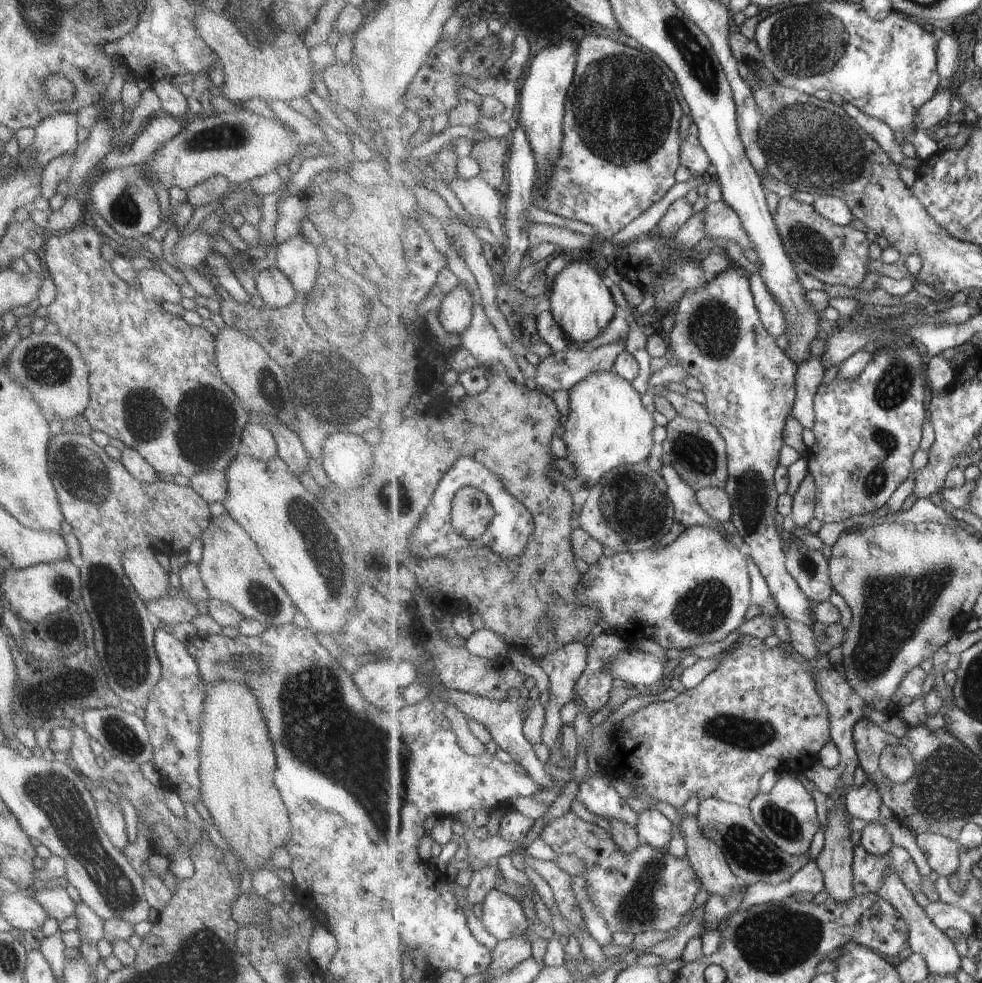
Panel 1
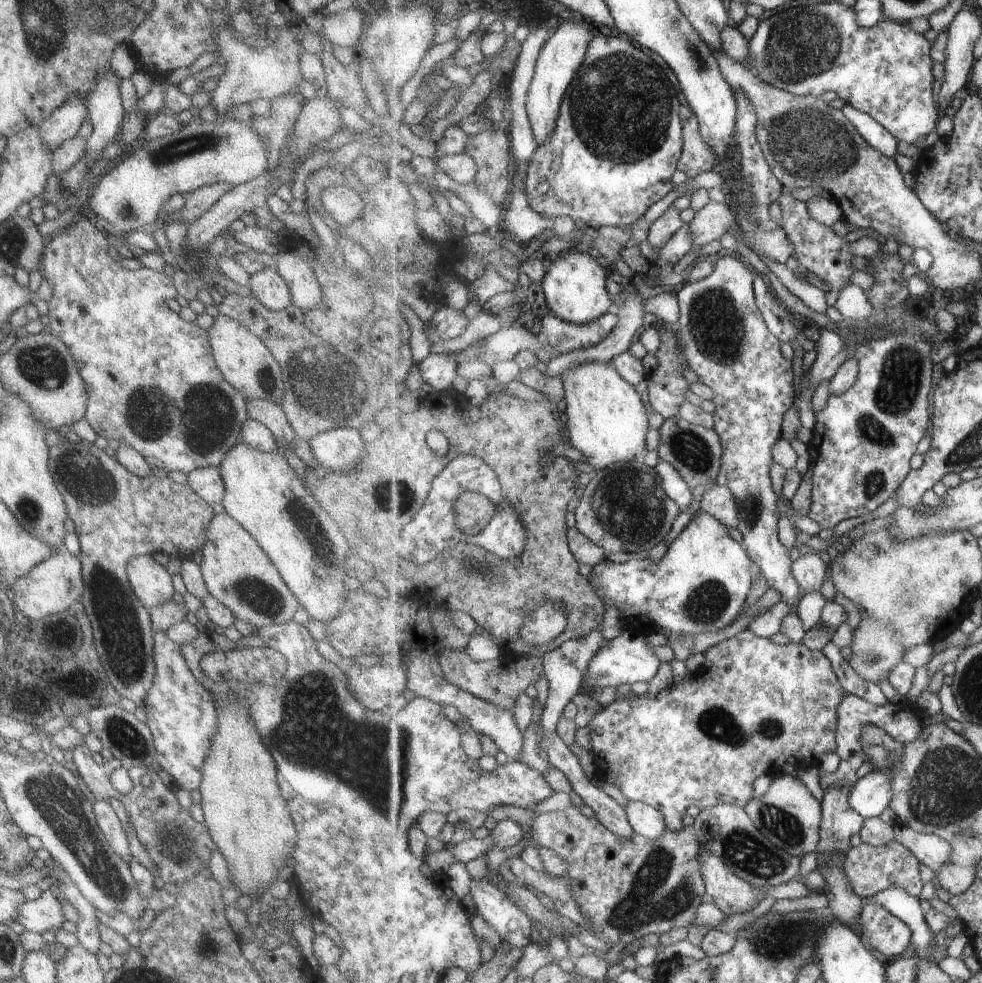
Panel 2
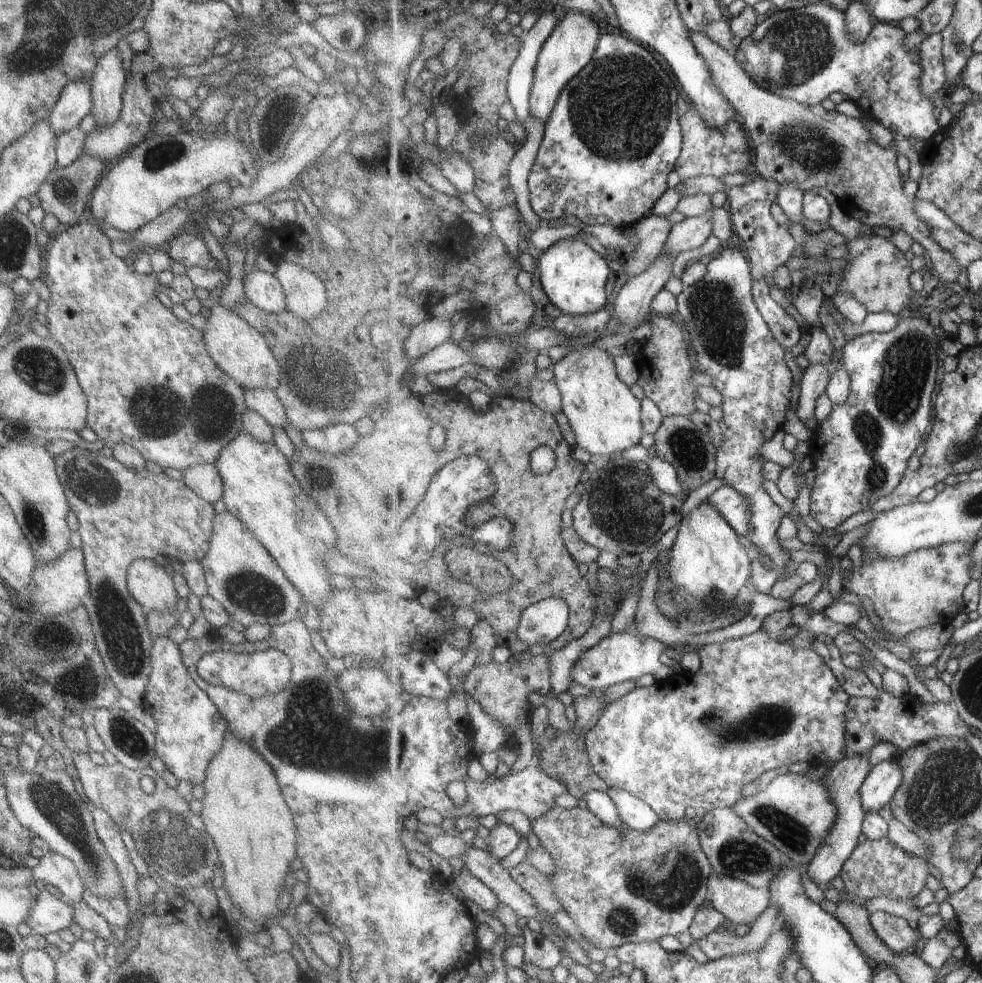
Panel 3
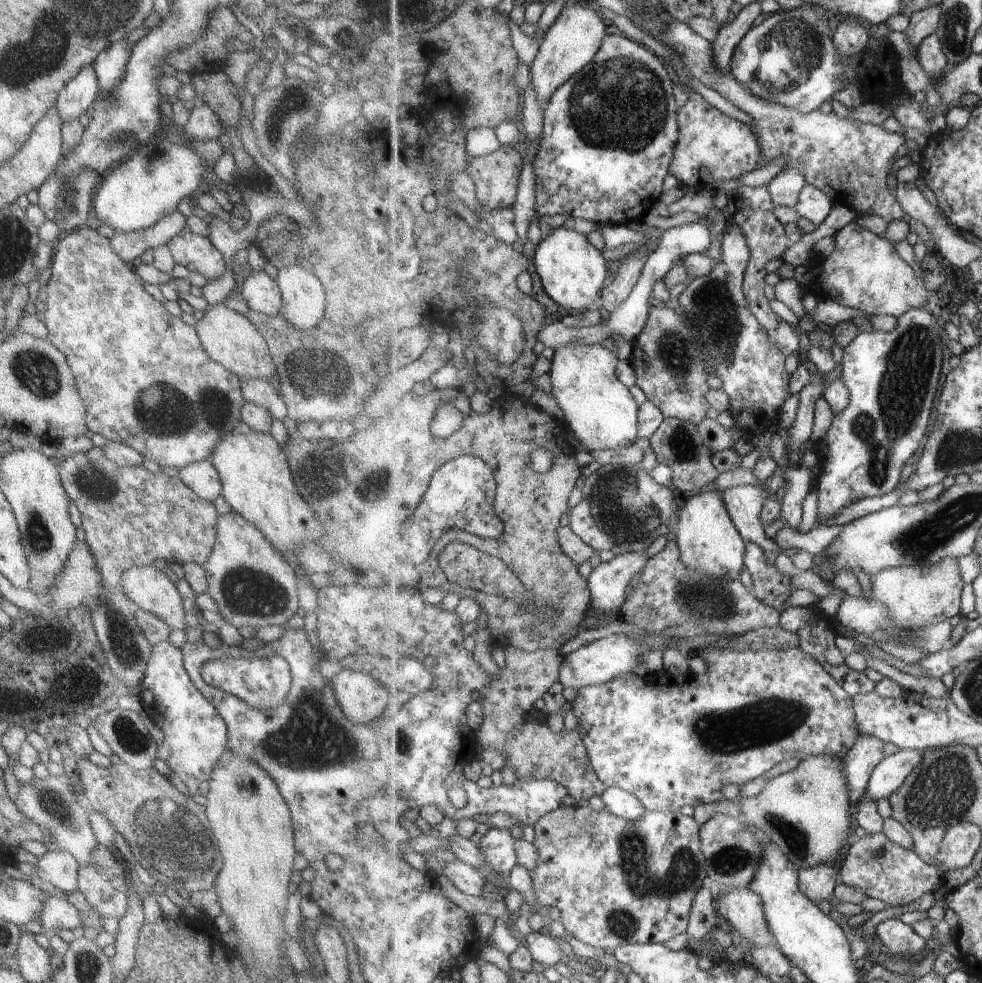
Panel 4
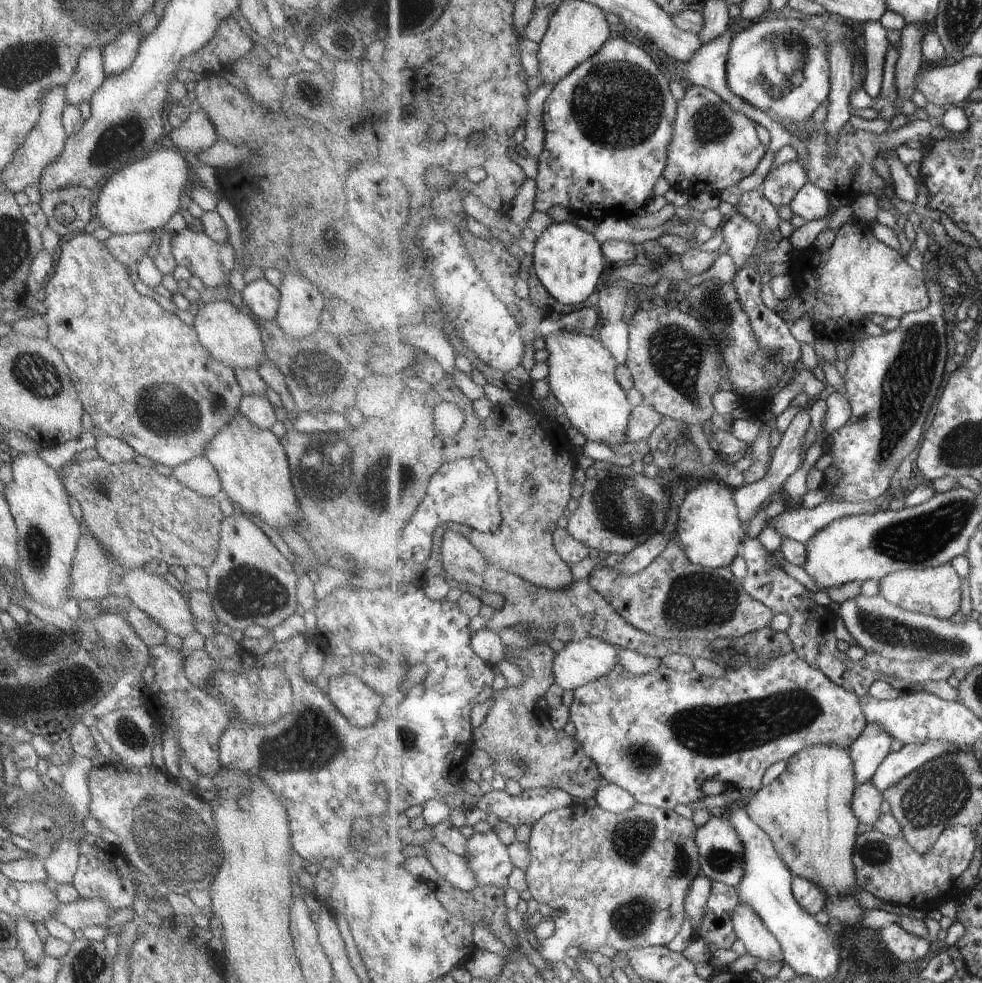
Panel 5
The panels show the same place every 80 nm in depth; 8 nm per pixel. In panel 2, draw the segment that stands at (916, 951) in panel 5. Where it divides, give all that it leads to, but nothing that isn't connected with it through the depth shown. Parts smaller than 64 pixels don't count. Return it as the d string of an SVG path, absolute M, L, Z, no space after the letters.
M870 898L864 902L859 936L871 950L885 958L903 954L912 943L914 932L906 922Z

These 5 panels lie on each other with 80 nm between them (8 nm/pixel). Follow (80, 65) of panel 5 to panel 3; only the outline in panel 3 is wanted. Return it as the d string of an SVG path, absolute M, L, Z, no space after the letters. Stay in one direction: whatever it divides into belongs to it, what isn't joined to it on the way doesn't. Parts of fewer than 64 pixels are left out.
M83 79L69 82L59 94L46 118L50 130L58 136L78 125L90 112L89 81Z

